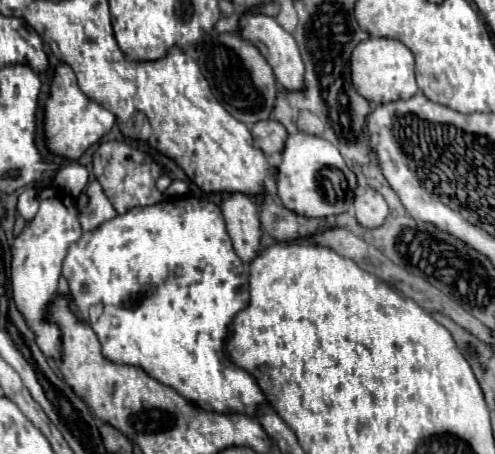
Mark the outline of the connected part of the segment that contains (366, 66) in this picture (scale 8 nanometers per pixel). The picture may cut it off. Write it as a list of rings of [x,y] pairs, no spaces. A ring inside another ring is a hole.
[[[370,36],[352,50],[352,84],[366,100],[372,100],[374,104],[400,98],[406,100],[418,92],[414,76],[414,54],[400,40]]]

